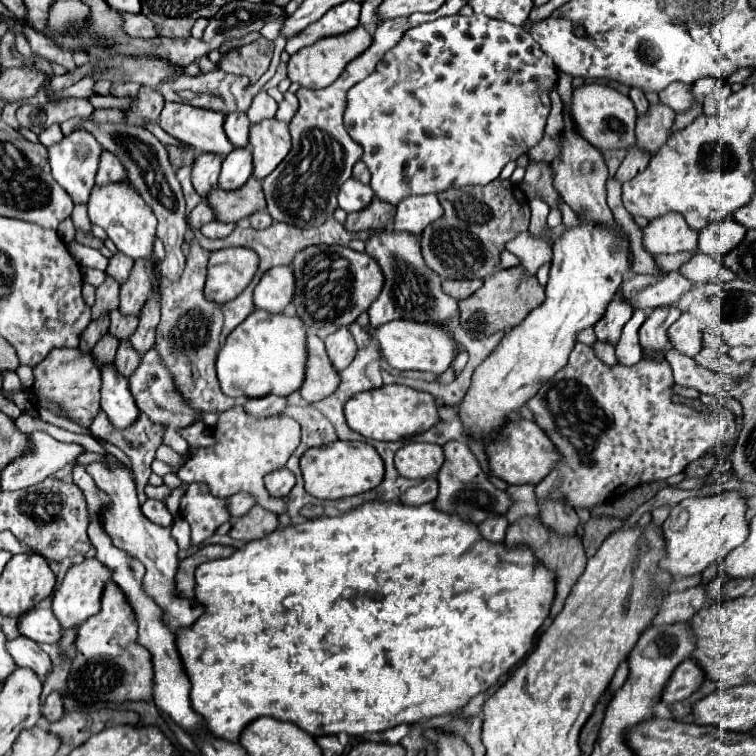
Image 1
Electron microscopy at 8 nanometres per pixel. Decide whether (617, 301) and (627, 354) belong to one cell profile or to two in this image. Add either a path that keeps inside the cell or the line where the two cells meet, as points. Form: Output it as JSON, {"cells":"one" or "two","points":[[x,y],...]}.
{"cells":"two","points":[[615,345],[618,343],[618,340],[620,339],[624,326],[630,321],[630,318],[632,318],[634,308]]}

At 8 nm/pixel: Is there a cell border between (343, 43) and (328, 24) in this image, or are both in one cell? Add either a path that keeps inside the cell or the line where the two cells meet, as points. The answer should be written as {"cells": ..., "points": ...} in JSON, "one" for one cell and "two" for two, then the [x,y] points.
{"cells":"two","points":[[291,55],[297,54],[306,46],[311,46],[320,38],[345,34],[361,25]]}

